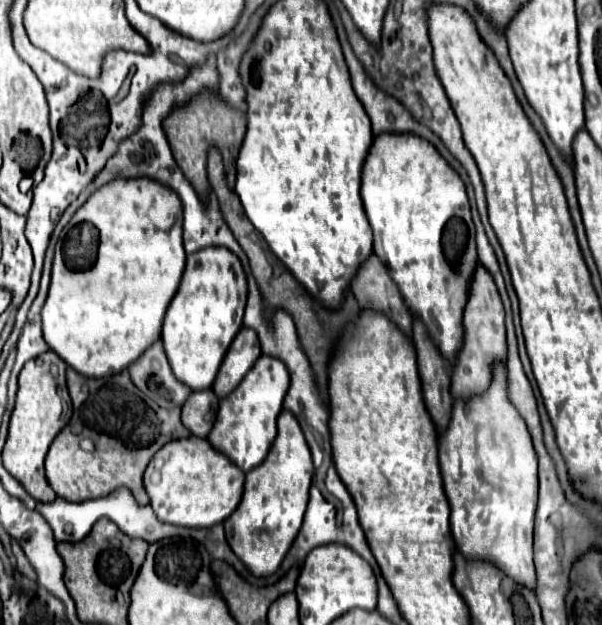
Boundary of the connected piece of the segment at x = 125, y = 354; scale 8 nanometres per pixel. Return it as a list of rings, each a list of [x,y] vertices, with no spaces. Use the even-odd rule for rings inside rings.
[[[142,177],[102,185],[74,213],[56,245],[50,293],[42,309],[48,347],[82,375],[102,377],[120,373],[160,337],[164,313],[178,289],[184,265],[182,203],[172,189]]]

